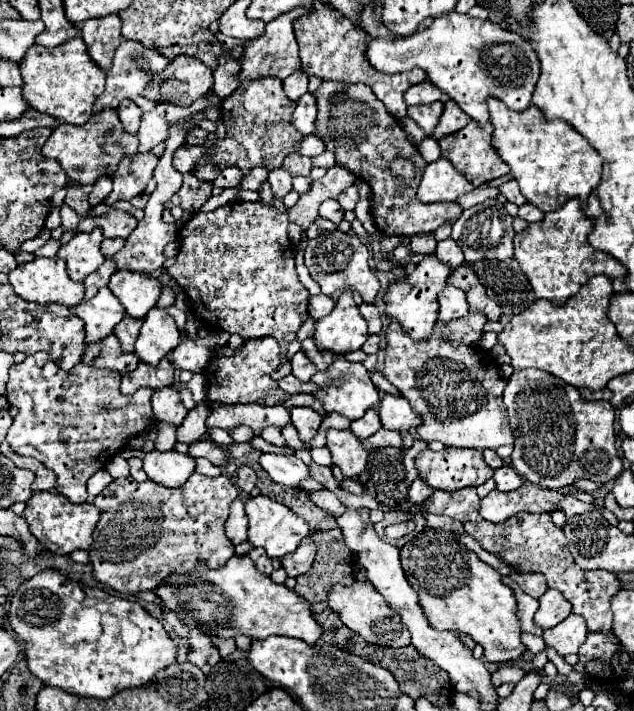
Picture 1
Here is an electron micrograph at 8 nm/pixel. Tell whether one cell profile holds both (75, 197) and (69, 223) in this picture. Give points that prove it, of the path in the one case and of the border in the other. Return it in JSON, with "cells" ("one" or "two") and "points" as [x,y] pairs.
{"cells":"two","points":[[65,204],[68,205],[68,207],[71,207],[81,218]]}

